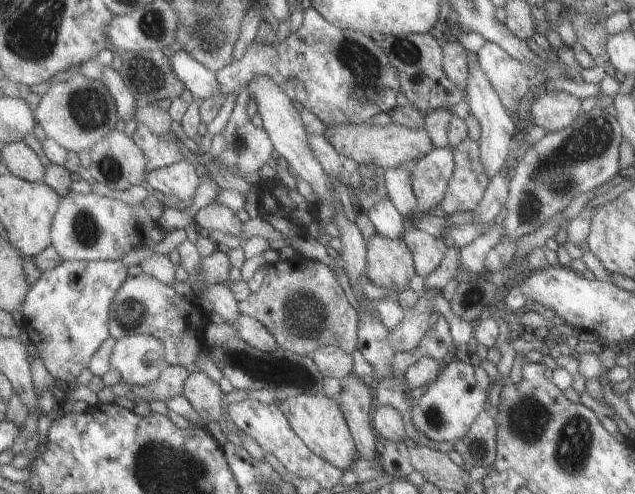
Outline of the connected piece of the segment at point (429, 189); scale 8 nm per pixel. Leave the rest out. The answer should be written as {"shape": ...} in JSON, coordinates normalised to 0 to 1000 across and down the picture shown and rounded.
{"shape":[[[685,298],[655,326],[646,352],[649,387],[657,403],[655,431],[671,431],[693,413],[715,340],[713,304],[707,298]]]}

